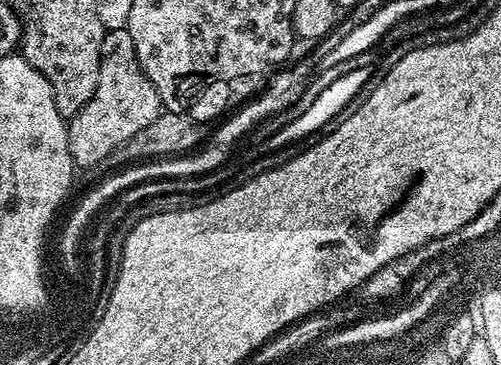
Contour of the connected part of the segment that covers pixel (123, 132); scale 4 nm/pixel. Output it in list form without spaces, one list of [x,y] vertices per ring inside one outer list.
[[[109,27],[102,38],[100,73],[94,98],[90,98],[90,102],[86,102],[86,106],[82,106],[82,110],[78,110],[78,114],[67,121],[68,145],[73,165],[77,169],[103,165],[113,144],[133,137],[150,122],[154,122],[161,113],[160,95],[138,62],[134,38],[130,38],[127,27]]]

